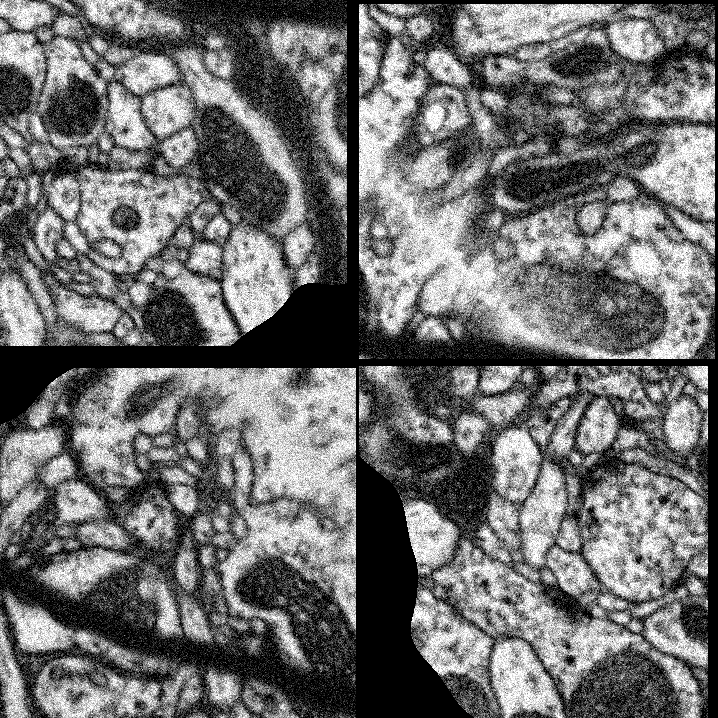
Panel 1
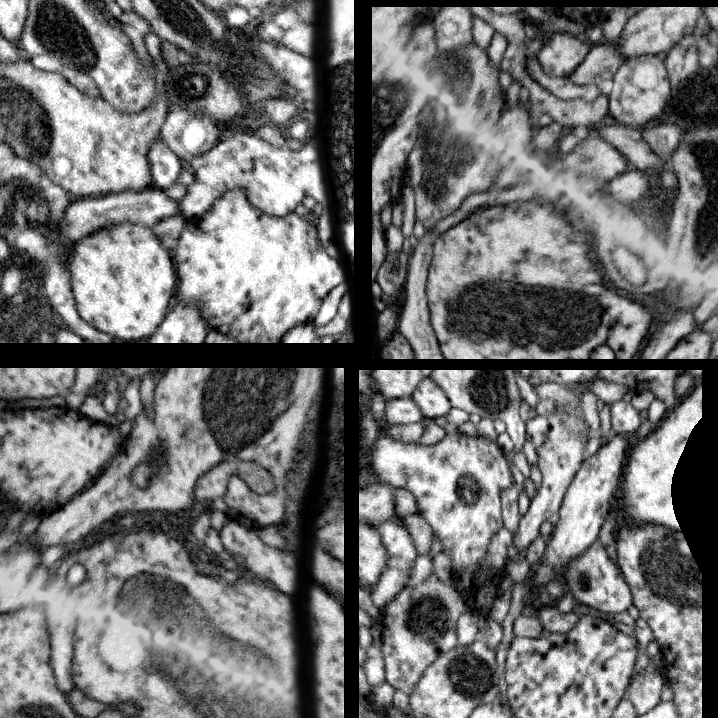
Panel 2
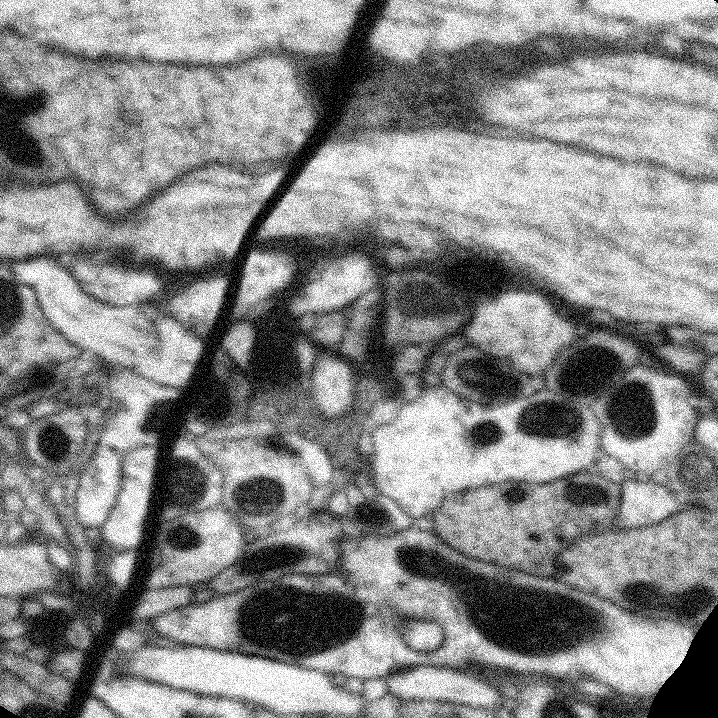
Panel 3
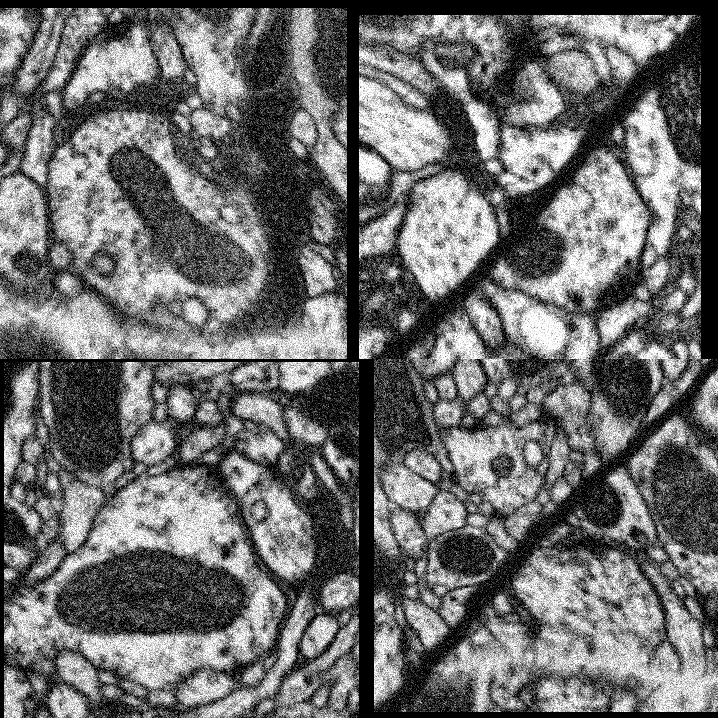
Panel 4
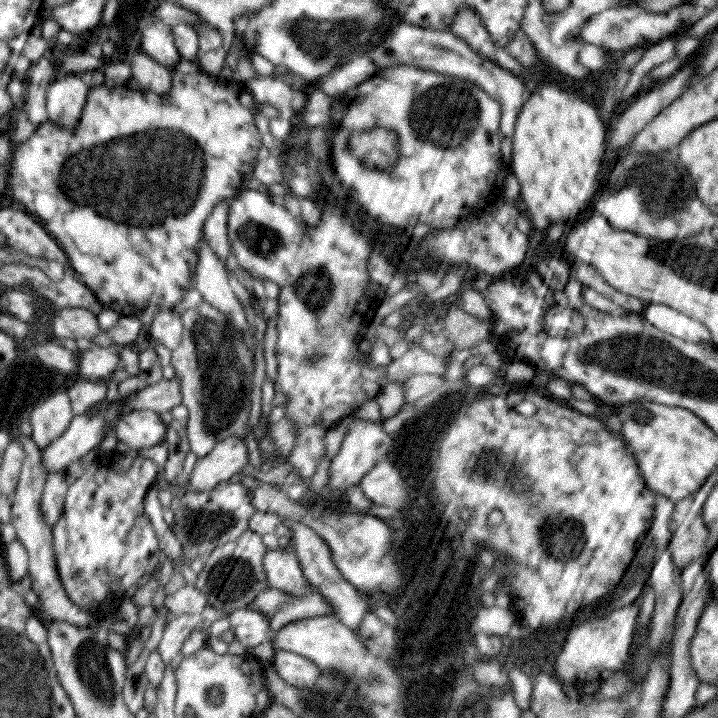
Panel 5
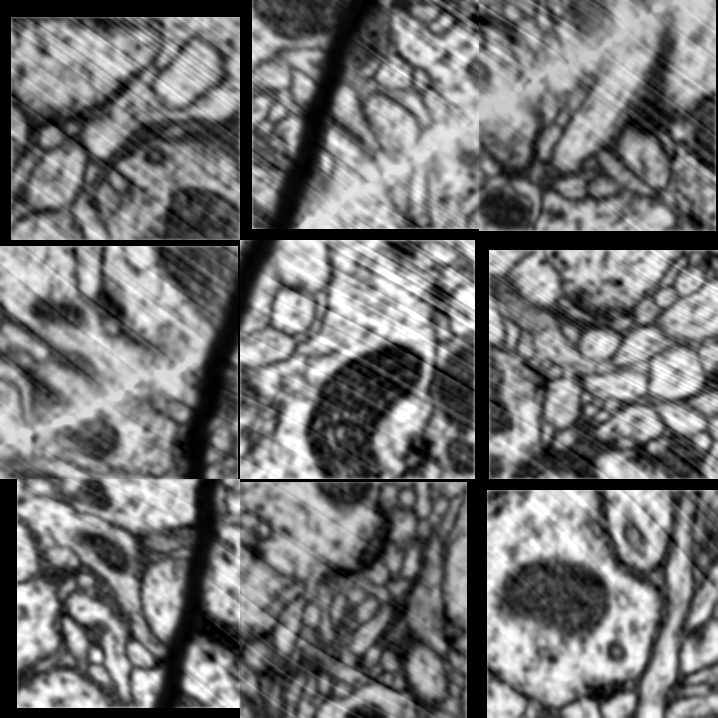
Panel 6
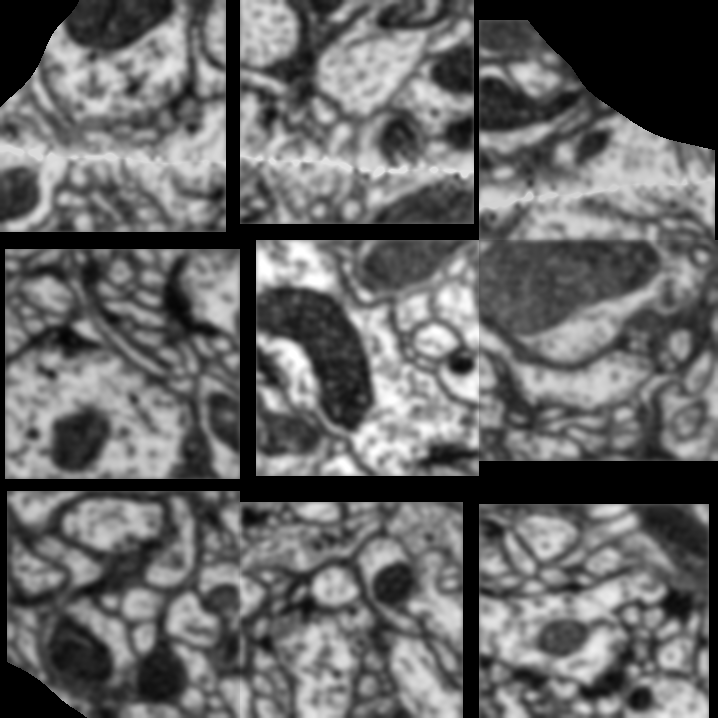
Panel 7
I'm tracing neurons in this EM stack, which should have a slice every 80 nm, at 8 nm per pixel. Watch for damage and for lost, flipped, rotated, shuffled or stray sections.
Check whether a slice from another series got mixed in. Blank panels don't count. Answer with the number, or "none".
3

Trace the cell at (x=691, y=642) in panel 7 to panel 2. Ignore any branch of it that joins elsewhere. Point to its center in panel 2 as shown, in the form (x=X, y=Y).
(x=432, y=403)

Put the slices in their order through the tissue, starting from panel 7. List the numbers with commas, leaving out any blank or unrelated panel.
7, 6, 2, 1, 4, 5

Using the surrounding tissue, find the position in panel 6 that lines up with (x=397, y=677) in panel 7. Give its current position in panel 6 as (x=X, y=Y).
(x=587, y=166)

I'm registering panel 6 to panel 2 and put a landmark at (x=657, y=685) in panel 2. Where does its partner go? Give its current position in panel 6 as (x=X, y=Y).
(x=700, y=273)

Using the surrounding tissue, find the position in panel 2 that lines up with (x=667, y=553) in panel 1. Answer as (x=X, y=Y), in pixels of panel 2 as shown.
(x=565, y=645)

